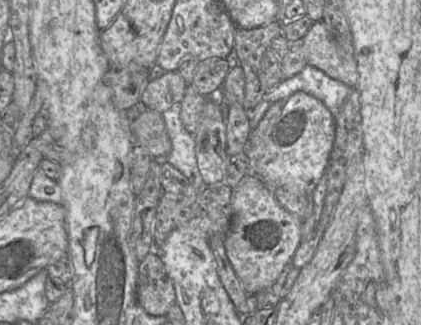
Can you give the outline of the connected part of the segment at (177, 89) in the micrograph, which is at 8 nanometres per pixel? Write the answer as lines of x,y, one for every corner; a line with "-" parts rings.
167,71
161,77
149,81
141,102
147,109
163,114
182,101
188,84
177,71

